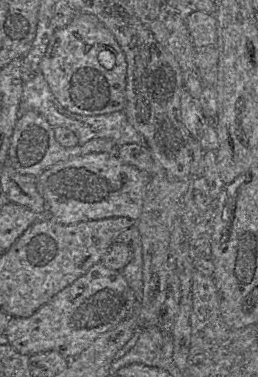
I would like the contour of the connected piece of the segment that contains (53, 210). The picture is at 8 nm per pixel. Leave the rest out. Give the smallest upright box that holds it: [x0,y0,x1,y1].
[37,153,151,225]

